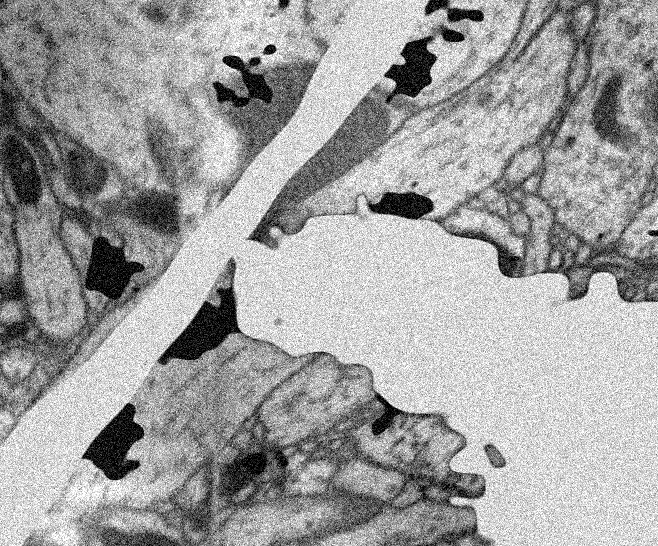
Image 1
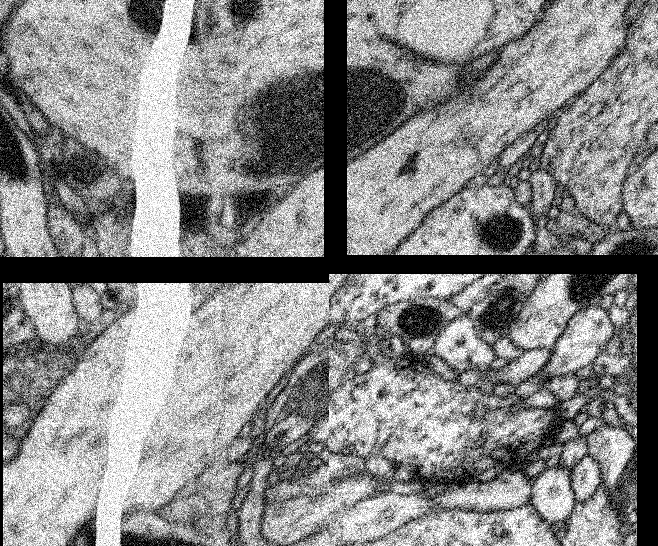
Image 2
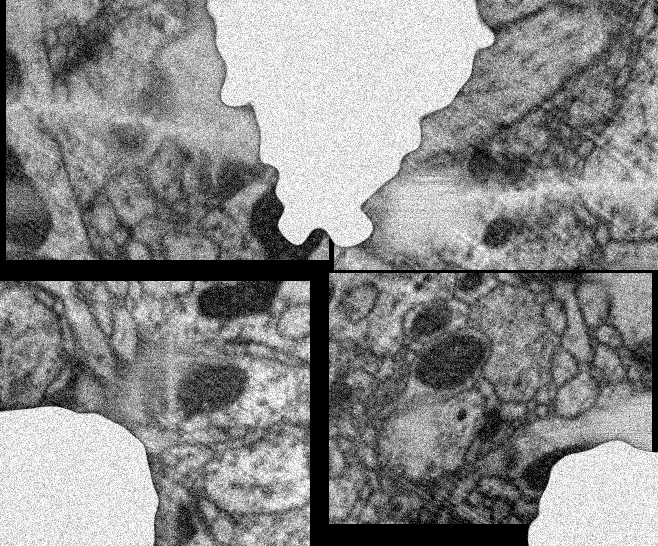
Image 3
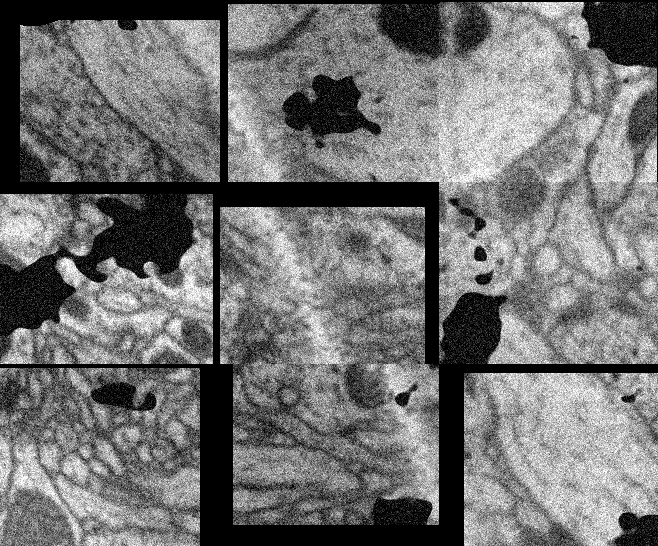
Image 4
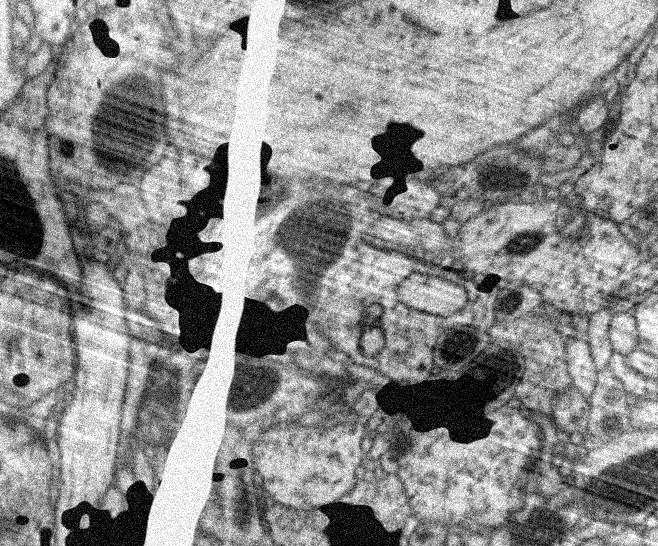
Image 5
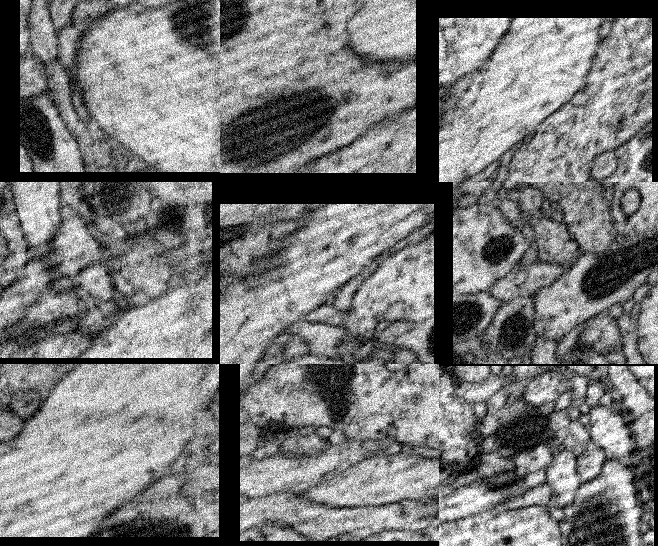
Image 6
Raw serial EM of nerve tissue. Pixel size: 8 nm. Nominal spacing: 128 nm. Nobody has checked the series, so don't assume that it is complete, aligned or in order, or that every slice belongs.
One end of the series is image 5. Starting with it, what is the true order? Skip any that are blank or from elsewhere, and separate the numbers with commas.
5, 3, 4, 6, 2, 1

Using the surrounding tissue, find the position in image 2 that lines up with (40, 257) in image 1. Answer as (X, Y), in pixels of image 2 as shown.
(29, 247)

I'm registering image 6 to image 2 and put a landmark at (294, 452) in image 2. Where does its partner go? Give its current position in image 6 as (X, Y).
(300, 434)

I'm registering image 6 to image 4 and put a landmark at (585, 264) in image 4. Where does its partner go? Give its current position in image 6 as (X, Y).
(57, 270)

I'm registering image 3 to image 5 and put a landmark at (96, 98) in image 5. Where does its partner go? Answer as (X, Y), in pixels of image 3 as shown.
(120, 89)

